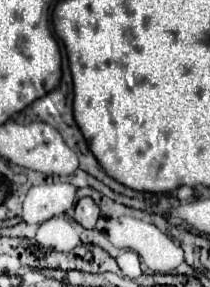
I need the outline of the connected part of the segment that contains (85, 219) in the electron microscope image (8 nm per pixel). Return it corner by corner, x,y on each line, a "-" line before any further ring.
82,197
76,205
76,213
74,213
74,219
86,227
86,229
94,229
96,227
96,221
100,217
100,209
98,205
90,199
90,197

